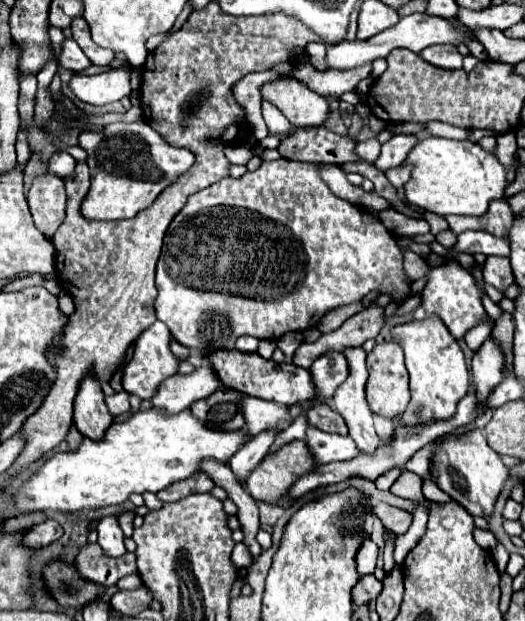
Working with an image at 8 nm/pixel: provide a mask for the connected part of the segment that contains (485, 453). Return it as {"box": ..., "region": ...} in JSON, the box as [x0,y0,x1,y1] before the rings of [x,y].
{"box":[431,429,509,517],"region":[[[473,429],[461,437],[445,435],[443,443],[437,447],[431,463],[439,463],[437,485],[453,501],[461,503],[473,517],[491,517],[495,501],[509,479],[509,469],[503,465],[501,457],[487,445],[487,439],[479,429]]]}

